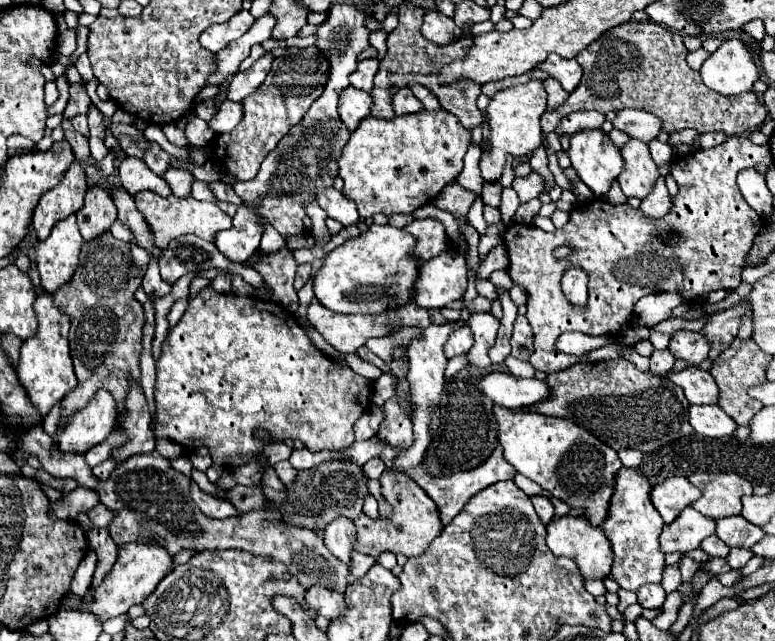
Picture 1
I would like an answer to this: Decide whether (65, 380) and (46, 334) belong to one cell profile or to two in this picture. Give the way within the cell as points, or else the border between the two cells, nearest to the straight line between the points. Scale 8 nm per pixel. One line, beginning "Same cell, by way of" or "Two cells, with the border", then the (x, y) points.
Same cell, by way of (52, 361)

